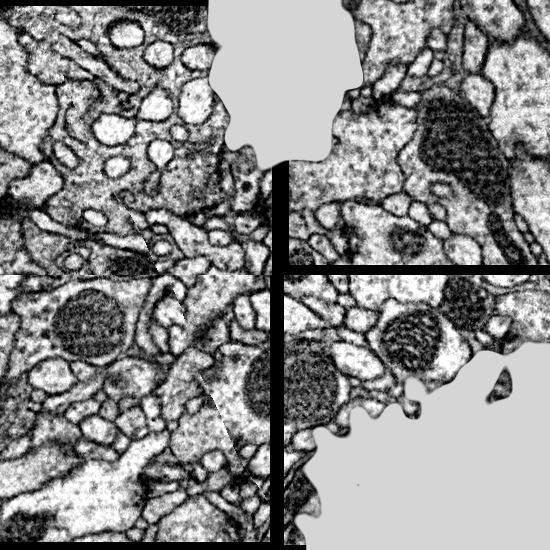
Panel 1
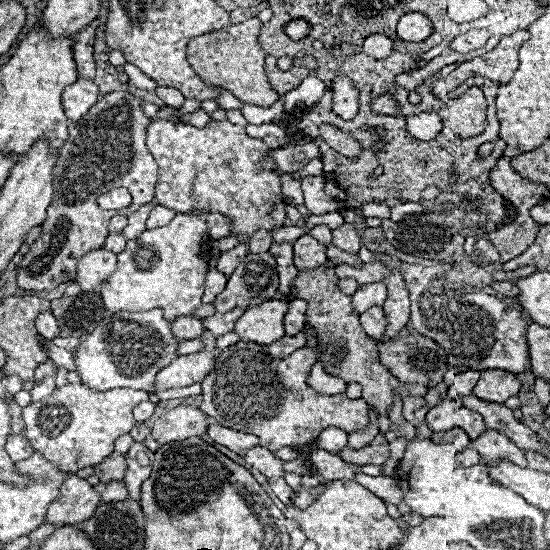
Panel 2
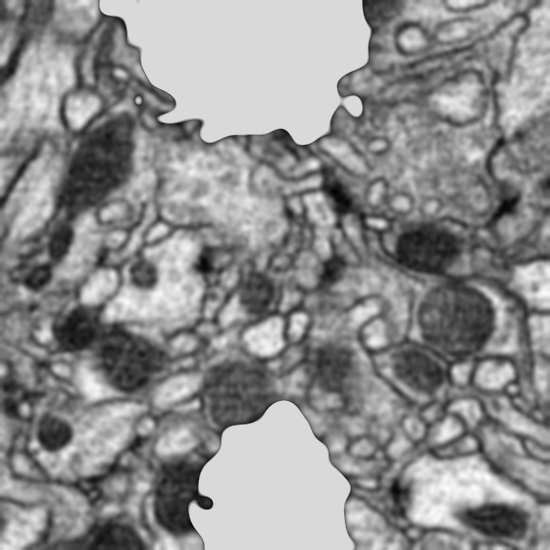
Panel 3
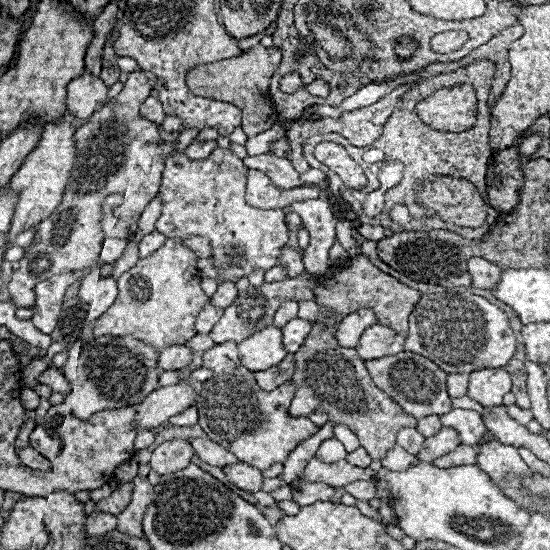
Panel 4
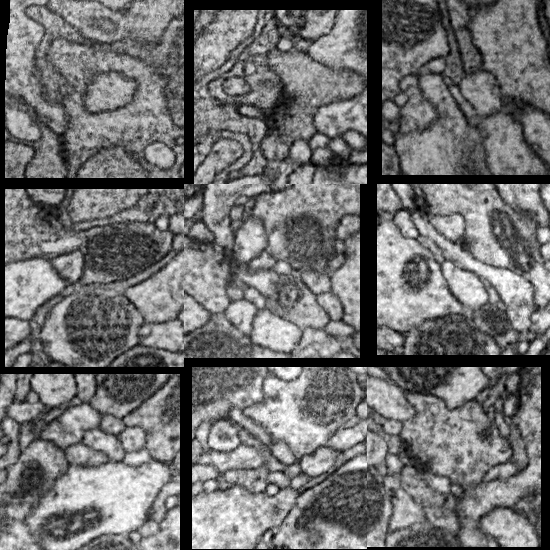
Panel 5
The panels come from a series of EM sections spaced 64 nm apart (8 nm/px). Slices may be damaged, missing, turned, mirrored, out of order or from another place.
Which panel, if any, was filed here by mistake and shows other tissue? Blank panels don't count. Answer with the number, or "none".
none

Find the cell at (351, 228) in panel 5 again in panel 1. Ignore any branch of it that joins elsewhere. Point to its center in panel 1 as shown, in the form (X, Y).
(329, 216)

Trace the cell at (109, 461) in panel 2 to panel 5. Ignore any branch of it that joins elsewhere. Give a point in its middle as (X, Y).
(411, 477)

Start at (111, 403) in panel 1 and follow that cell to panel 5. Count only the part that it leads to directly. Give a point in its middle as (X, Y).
(113, 426)

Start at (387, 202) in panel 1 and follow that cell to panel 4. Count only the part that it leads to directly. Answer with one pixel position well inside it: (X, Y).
(154, 241)

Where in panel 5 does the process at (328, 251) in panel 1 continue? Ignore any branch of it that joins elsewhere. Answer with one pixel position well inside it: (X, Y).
(319, 283)

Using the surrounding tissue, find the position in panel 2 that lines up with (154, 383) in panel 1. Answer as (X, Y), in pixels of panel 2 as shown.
(393, 366)

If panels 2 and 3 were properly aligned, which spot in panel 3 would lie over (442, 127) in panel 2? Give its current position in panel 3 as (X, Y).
(443, 140)

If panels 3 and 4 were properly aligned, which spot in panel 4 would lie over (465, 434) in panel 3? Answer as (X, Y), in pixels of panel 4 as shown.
(462, 444)

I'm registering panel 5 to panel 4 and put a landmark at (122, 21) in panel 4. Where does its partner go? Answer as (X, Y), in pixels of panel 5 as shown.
(445, 22)

